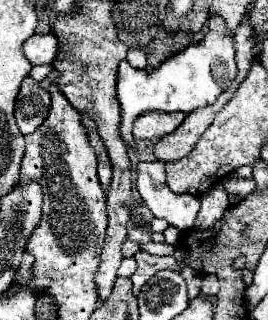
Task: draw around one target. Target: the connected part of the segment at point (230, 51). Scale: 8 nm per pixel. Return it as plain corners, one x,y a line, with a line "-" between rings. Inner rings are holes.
222,17
208,21
208,33
202,41
188,45
184,51
162,61
154,71
132,69
126,61
120,61
118,71
118,101
122,105
122,137
126,145
134,147
132,125
134,119
146,111
182,111
192,113
194,107
212,105
216,97
234,81
234,35
228,33

